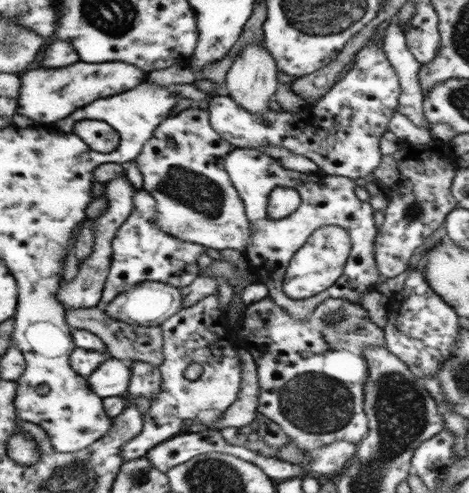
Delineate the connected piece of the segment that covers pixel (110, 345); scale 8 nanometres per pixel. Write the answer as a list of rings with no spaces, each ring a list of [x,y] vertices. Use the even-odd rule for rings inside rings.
[[[97,306],[90,308],[68,308],[65,317],[66,322],[72,330],[83,329],[98,336],[100,341],[104,342],[104,345],[108,348],[110,356],[117,360],[142,361],[158,368],[164,361],[161,327],[128,324],[108,316],[108,313],[100,310]]]

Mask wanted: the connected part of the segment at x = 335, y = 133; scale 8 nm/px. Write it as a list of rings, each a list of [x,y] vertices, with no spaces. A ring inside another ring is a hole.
[[[375,36],[361,48],[355,60],[354,67],[315,104],[294,112],[270,109],[265,114],[270,126],[266,126],[258,115],[243,109],[230,96],[218,94],[209,99],[212,129],[233,147],[282,147],[309,158],[318,165],[320,172],[330,176],[368,179],[384,155],[381,139],[388,132],[387,122],[398,108],[401,86],[384,52],[383,42],[377,42]]]

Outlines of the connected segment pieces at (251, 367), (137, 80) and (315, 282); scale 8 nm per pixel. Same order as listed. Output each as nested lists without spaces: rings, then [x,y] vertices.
[[[239,348],[238,357],[242,363],[242,380],[236,401],[226,410],[214,428],[234,427],[242,428],[250,424],[259,410],[260,387],[258,381],[257,365],[251,356],[251,352]]]
[[[120,61],[106,62],[106,64],[86,64],[86,62],[76,62],[66,68],[38,68],[30,70],[20,75],[21,85],[18,99],[17,113],[26,116],[36,122],[36,124],[53,123],[65,119],[74,110],[89,105],[96,98],[108,98],[120,92],[126,92],[136,88],[146,80],[146,73],[133,64]]]
[[[336,225],[317,228],[289,262],[287,273],[282,280],[283,291],[290,298],[300,300],[316,296],[319,292],[330,288],[343,273],[351,246],[351,238],[345,228]]]

